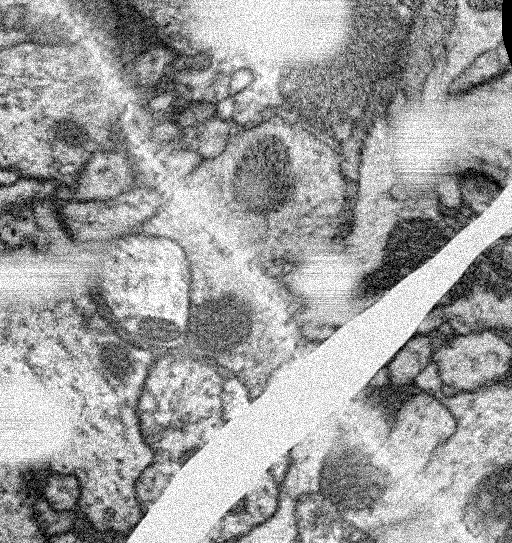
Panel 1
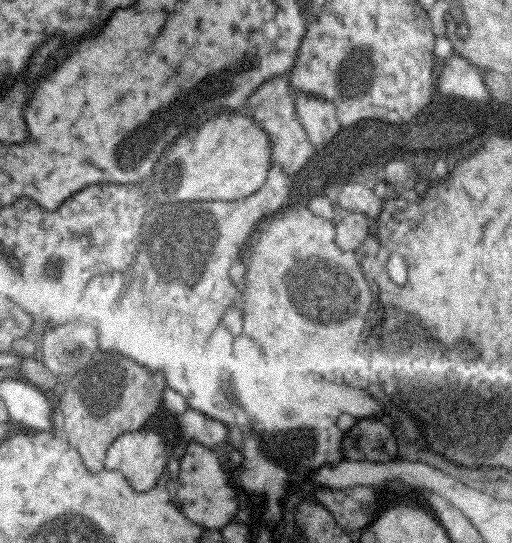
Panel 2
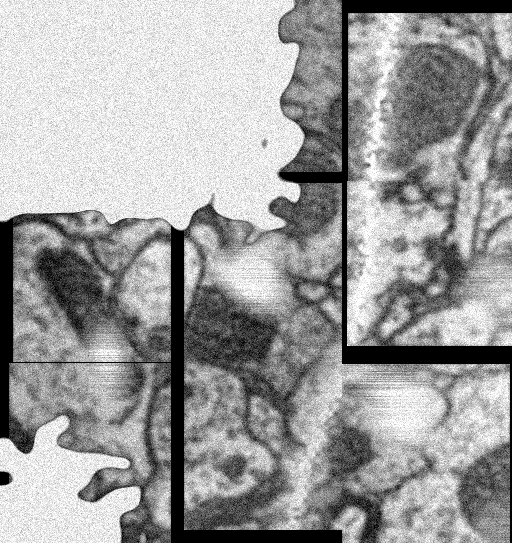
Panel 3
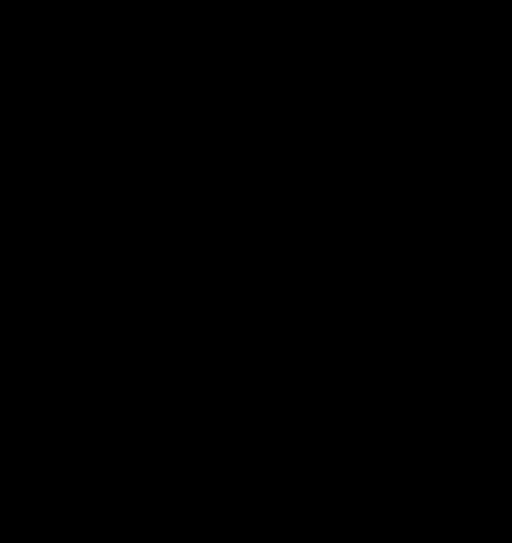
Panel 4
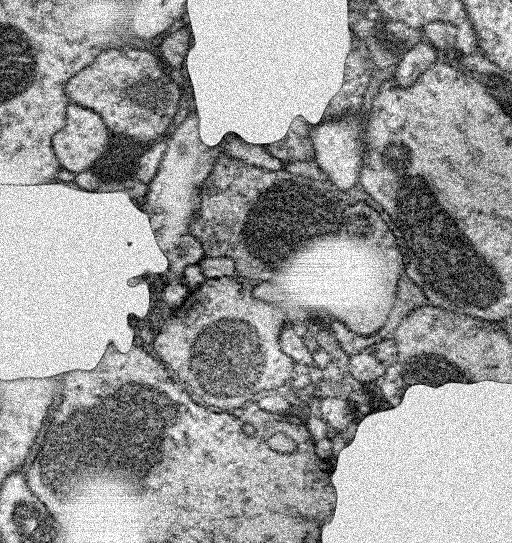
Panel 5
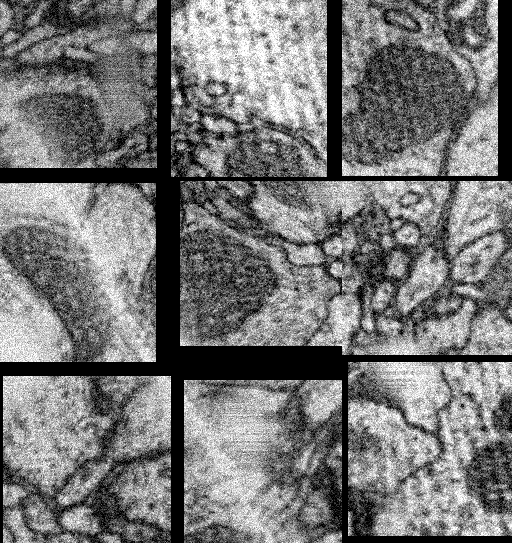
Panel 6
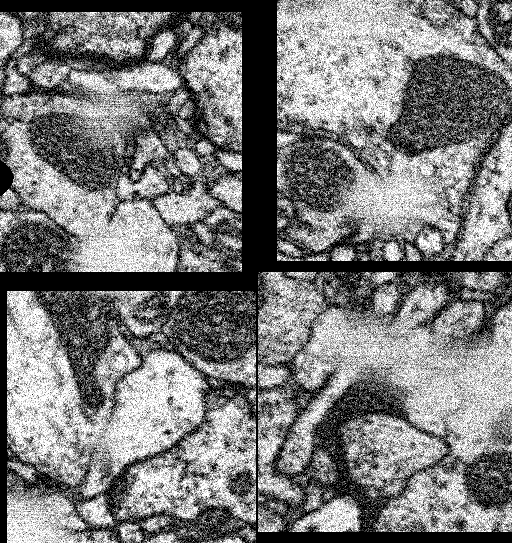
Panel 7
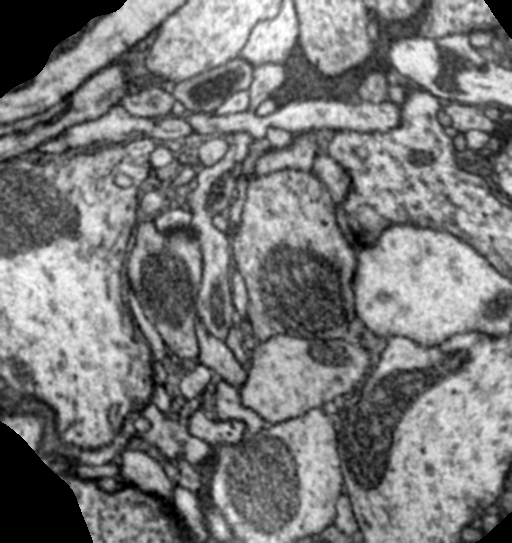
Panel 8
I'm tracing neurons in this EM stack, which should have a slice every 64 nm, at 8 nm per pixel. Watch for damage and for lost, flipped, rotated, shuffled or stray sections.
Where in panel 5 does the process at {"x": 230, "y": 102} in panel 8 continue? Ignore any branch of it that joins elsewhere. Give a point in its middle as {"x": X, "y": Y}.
{"x": 87, "y": 180}

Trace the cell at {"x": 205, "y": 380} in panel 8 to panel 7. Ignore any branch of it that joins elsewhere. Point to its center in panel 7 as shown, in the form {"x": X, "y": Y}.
{"x": 187, "y": 161}

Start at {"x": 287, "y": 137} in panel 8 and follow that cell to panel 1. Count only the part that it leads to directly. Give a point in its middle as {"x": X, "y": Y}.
{"x": 469, "y": 362}

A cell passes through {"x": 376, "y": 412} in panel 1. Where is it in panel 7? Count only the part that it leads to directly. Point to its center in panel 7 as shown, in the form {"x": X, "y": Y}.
{"x": 383, "y": 452}

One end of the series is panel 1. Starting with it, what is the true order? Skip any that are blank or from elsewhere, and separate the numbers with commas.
1, 2, 3, 5, 6, 7, 8

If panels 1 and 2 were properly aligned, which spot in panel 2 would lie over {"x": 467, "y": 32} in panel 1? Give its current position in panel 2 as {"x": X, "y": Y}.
{"x": 495, "y": 515}

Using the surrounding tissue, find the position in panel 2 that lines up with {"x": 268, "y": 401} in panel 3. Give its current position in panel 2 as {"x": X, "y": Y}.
{"x": 113, "y": 299}

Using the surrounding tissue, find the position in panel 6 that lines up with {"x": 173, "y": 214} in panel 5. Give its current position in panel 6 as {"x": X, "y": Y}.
{"x": 342, "y": 310}

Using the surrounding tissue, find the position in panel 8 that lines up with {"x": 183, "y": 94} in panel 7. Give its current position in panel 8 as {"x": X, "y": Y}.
{"x": 134, "y": 435}

